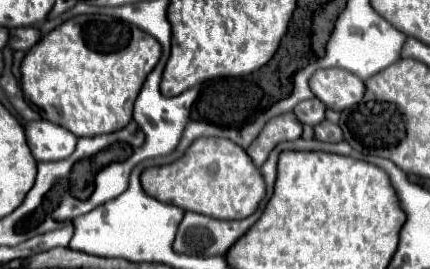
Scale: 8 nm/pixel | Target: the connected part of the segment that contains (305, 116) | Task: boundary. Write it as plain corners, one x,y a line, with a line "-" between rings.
308,99
308,101
302,101
294,107
294,115
298,117
300,123
306,123
306,125
318,125
322,119
324,119
324,103
320,99

